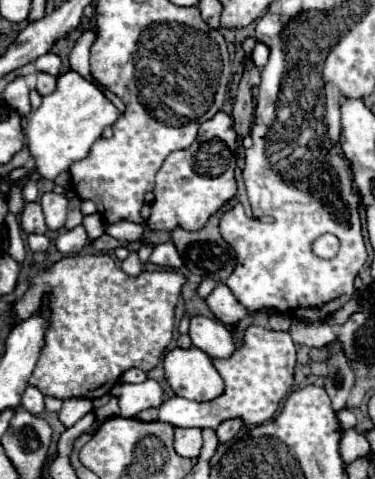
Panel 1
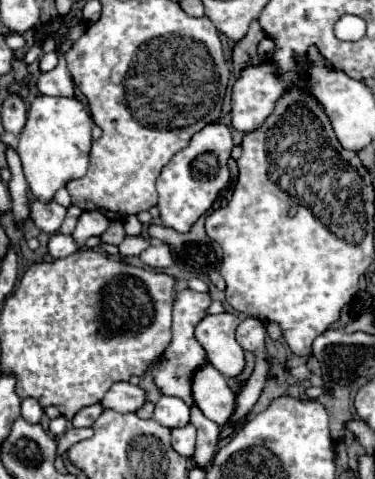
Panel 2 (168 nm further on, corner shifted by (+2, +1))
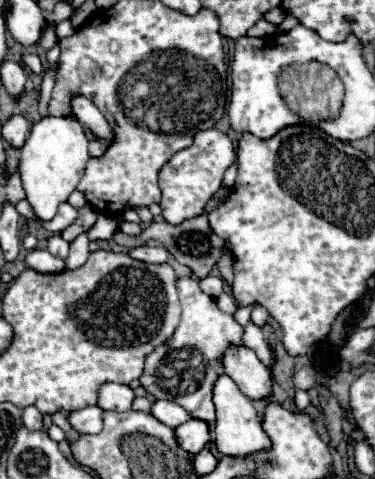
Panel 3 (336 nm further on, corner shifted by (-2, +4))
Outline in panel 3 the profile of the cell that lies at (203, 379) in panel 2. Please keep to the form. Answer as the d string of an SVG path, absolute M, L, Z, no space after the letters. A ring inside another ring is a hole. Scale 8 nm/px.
M223 374L215 382L213 402L215 402L215 408L217 408L217 420L215 420L213 436L215 436L217 452L221 456L245 458L245 456L255 454L255 452L261 452L261 450L271 450L271 440L265 434L265 430L261 428L259 414L255 412L251 400L245 394L241 394L241 390L237 388L237 384L229 376Z

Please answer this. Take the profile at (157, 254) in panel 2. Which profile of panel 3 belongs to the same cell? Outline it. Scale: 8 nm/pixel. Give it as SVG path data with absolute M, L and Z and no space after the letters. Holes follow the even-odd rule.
M139 246L139 248L131 248L129 256L147 264L163 264L167 262L169 252L163 246Z

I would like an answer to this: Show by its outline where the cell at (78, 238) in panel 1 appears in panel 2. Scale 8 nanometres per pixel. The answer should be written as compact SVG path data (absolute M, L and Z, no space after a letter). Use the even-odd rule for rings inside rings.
M55 233L51 235L49 239L49 253L53 259L61 259L61 257L67 257L71 253L75 253L79 247L77 247L77 241L73 239L73 235L63 235L63 233Z

